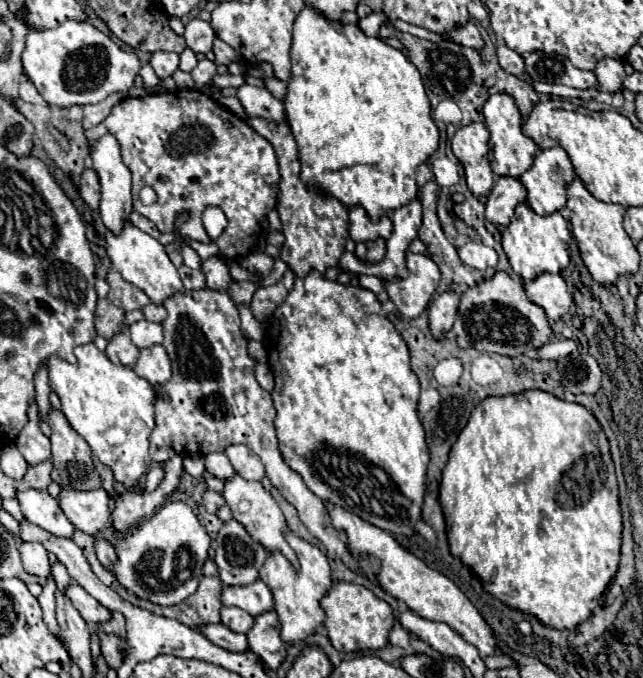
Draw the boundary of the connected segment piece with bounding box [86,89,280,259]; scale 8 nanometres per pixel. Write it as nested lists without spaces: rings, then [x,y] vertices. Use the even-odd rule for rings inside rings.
[[[184,89],[176,93],[152,93],[144,97],[126,97],[124,101],[112,107],[110,115],[100,125],[88,129],[86,137],[88,141],[94,141],[106,131],[116,135],[122,147],[122,159],[132,171],[134,211],[148,217],[158,227],[158,231],[174,231],[176,217],[180,213],[186,213],[188,219],[180,225],[180,235],[200,243],[210,243],[212,239],[206,235],[202,225],[202,213],[208,205],[216,205],[228,217],[226,231],[218,239],[214,239],[214,243],[220,247],[220,255],[224,259],[240,259],[254,249],[260,237],[256,235],[260,233],[260,221],[276,205],[276,187],[278,187],[280,173],[278,173],[276,153],[272,145],[264,137],[260,137],[252,127],[248,127],[244,119],[236,117],[232,111],[228,111],[224,105],[216,103],[212,97],[204,95],[202,91]],[[146,185],[150,185],[156,191],[158,195],[156,205],[146,207],[138,199],[140,189]]]

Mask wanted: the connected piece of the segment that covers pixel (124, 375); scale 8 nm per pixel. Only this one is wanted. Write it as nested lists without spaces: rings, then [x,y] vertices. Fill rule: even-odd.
[[[94,343],[74,349],[78,365],[52,355],[48,359],[50,387],[62,401],[62,413],[70,425],[86,439],[92,455],[112,467],[116,481],[136,485],[152,465],[148,455],[148,437],[154,429],[154,389],[130,367],[112,363]]]

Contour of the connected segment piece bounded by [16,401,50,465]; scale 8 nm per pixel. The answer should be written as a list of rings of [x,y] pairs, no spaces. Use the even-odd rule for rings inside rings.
[[[32,401],[28,407],[28,423],[16,439],[18,451],[30,465],[42,463],[50,457],[50,439],[40,431],[38,425],[40,425],[40,413],[36,401]]]

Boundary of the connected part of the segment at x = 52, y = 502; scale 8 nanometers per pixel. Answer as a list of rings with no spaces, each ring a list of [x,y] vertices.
[[[26,489],[26,491],[16,491],[22,515],[30,521],[36,523],[38,527],[50,531],[56,537],[72,537],[74,525],[66,519],[66,515],[60,511],[58,503],[54,497],[50,497],[48,491],[38,491],[38,489]]]

